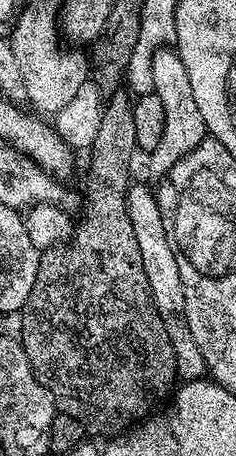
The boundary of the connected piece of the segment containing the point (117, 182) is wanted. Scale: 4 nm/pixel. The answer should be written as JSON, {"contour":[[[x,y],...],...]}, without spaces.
{"contour":[[[119,88],[109,94],[105,101],[105,111],[102,122],[99,123],[99,132],[95,135],[95,143],[87,150],[89,157],[89,173],[87,175],[87,207],[85,213],[74,228],[74,234],[65,244],[42,250],[39,268],[35,275],[35,284],[27,297],[27,303],[21,310],[21,333],[19,340],[27,353],[28,362],[35,371],[39,383],[52,395],[53,406],[56,412],[70,415],[84,425],[86,432],[97,435],[113,437],[143,418],[146,418],[151,410],[165,395],[172,392],[177,379],[177,364],[175,363],[174,347],[167,336],[163,321],[159,317],[154,299],[151,295],[150,283],[147,280],[143,268],[143,257],[140,254],[139,243],[136,242],[135,231],[132,230],[131,219],[127,215],[126,192],[129,190],[131,178],[129,178],[129,164],[133,161],[133,153],[138,152],[137,140],[135,139],[135,115],[133,114],[133,101],[130,94],[124,88]]]}

